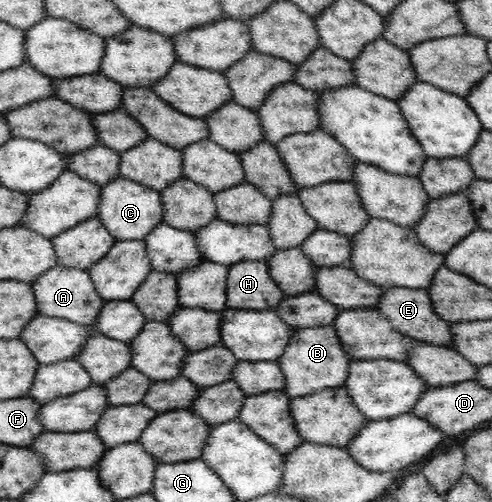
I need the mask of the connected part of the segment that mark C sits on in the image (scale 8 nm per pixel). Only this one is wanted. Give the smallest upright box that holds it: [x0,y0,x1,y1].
[96,177,163,240]

